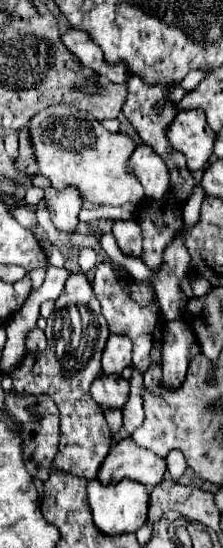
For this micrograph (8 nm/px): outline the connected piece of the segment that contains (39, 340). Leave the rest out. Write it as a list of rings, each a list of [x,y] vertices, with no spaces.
[[[34,328],[26,334],[26,350],[30,352],[40,352],[46,348],[46,336],[40,328]]]

